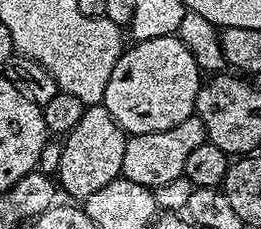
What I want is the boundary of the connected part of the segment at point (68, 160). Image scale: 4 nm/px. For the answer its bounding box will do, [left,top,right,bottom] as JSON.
[57,104,127,202]

